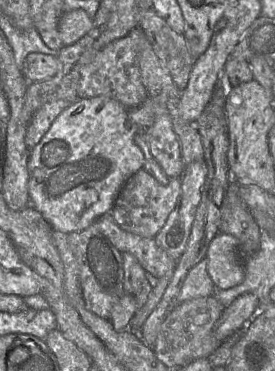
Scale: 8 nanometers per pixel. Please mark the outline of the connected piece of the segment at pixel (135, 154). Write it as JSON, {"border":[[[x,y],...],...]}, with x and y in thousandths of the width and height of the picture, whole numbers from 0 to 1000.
{"border":[[[389,259],[284,267],[218,305],[145,383],[105,404],[109,550],[196,620],[251,631],[320,615],[356,588],[404,571],[455,491],[520,453],[524,418],[491,385],[498,358],[502,342],[476,326],[469,294],[433,272]]]}

